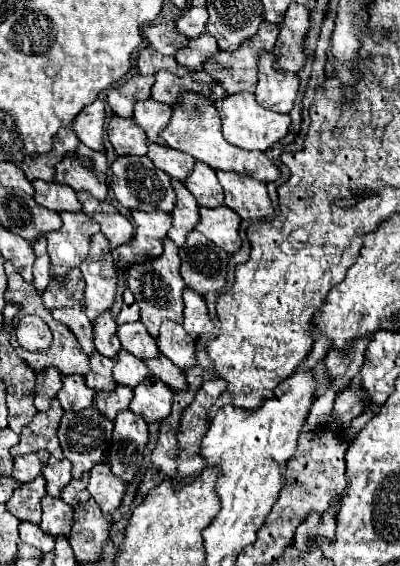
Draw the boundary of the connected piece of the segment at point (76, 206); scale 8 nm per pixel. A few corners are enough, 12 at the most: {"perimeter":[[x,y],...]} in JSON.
{"perimeter":[[33,182],[35,200],[55,212],[81,212],[75,190]]}

